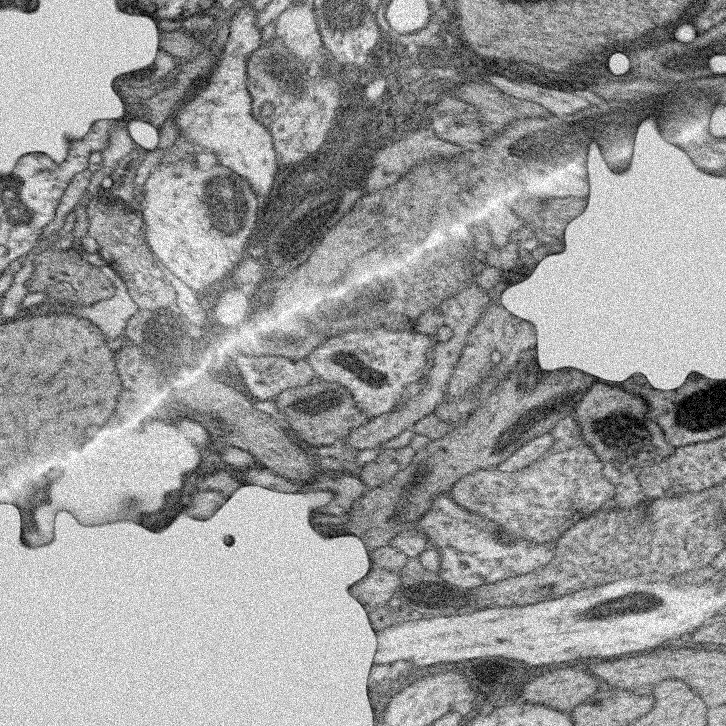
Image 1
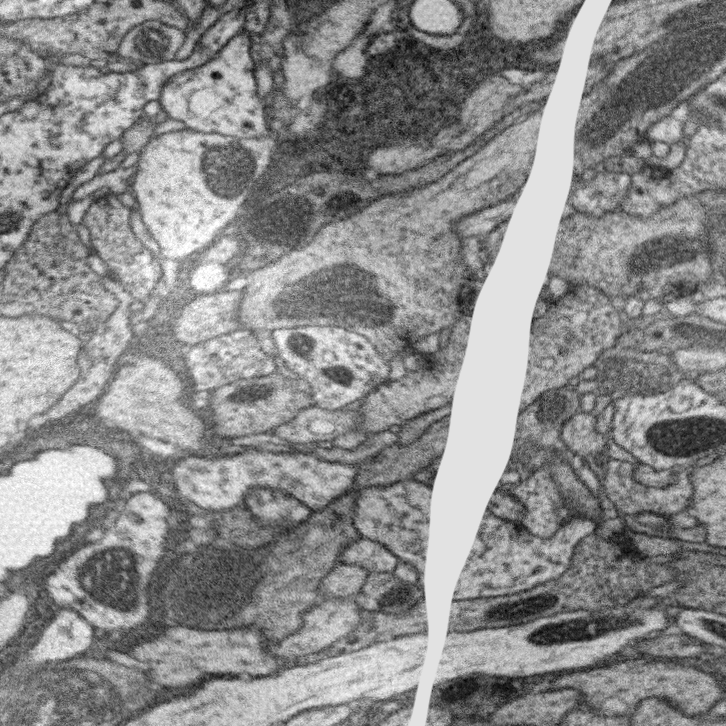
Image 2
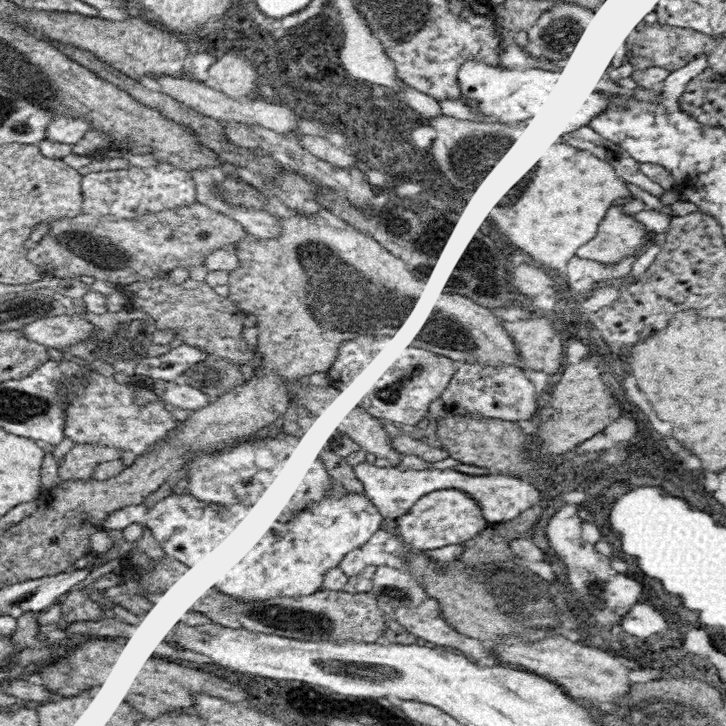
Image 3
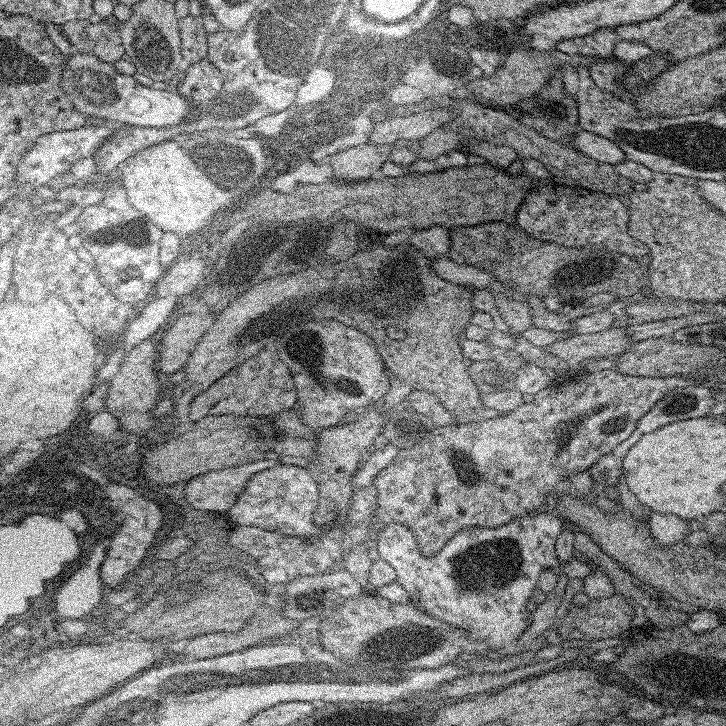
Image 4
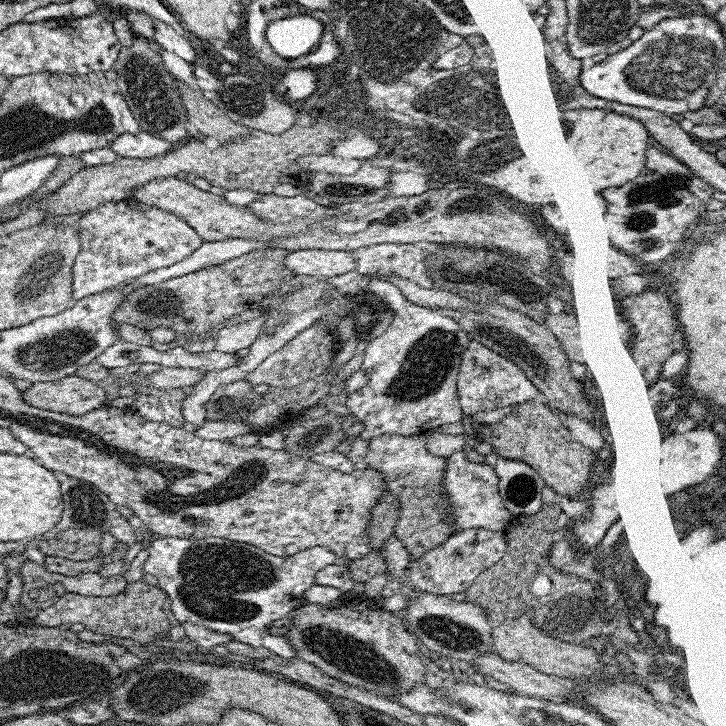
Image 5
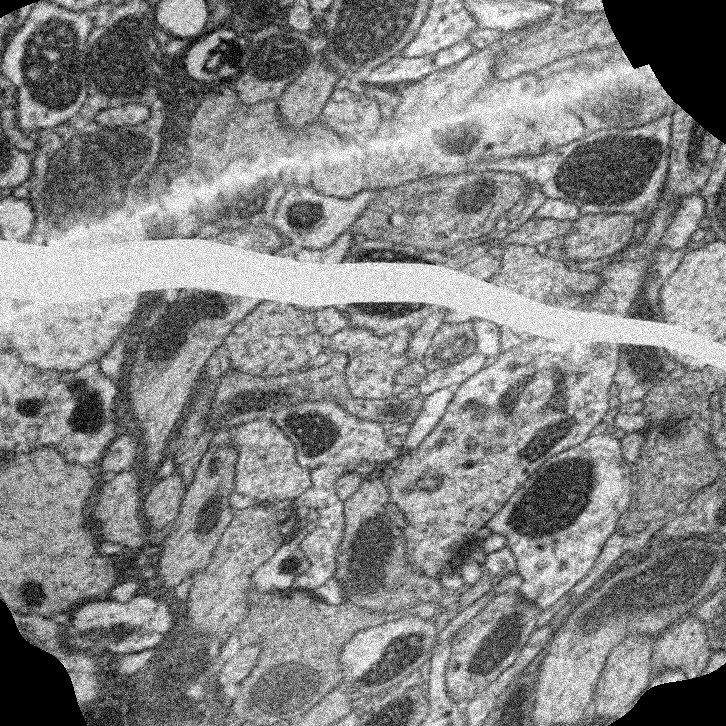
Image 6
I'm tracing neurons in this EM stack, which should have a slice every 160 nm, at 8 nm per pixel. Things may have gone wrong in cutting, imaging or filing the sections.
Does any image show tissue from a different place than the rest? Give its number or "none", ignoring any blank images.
none

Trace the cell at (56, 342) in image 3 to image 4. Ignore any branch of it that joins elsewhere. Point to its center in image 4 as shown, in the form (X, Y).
(576, 349)

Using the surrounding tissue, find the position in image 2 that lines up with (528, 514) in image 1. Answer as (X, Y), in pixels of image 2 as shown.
(540, 523)

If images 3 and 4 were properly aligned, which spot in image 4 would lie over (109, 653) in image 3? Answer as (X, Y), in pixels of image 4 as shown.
(597, 673)

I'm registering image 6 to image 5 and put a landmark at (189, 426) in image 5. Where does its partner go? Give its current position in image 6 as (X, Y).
(513, 335)

